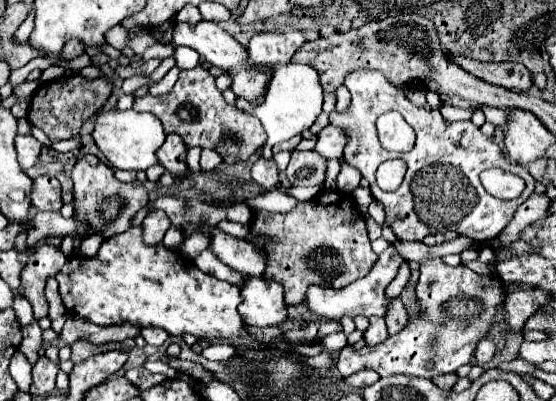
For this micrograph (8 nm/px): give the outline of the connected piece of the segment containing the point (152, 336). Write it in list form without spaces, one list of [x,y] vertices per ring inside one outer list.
[[[145,327],[145,329],[141,331],[141,335],[145,337],[145,341],[147,341],[149,345],[163,345],[163,341],[169,337],[169,335],[163,333],[163,329],[159,329],[159,327]]]

